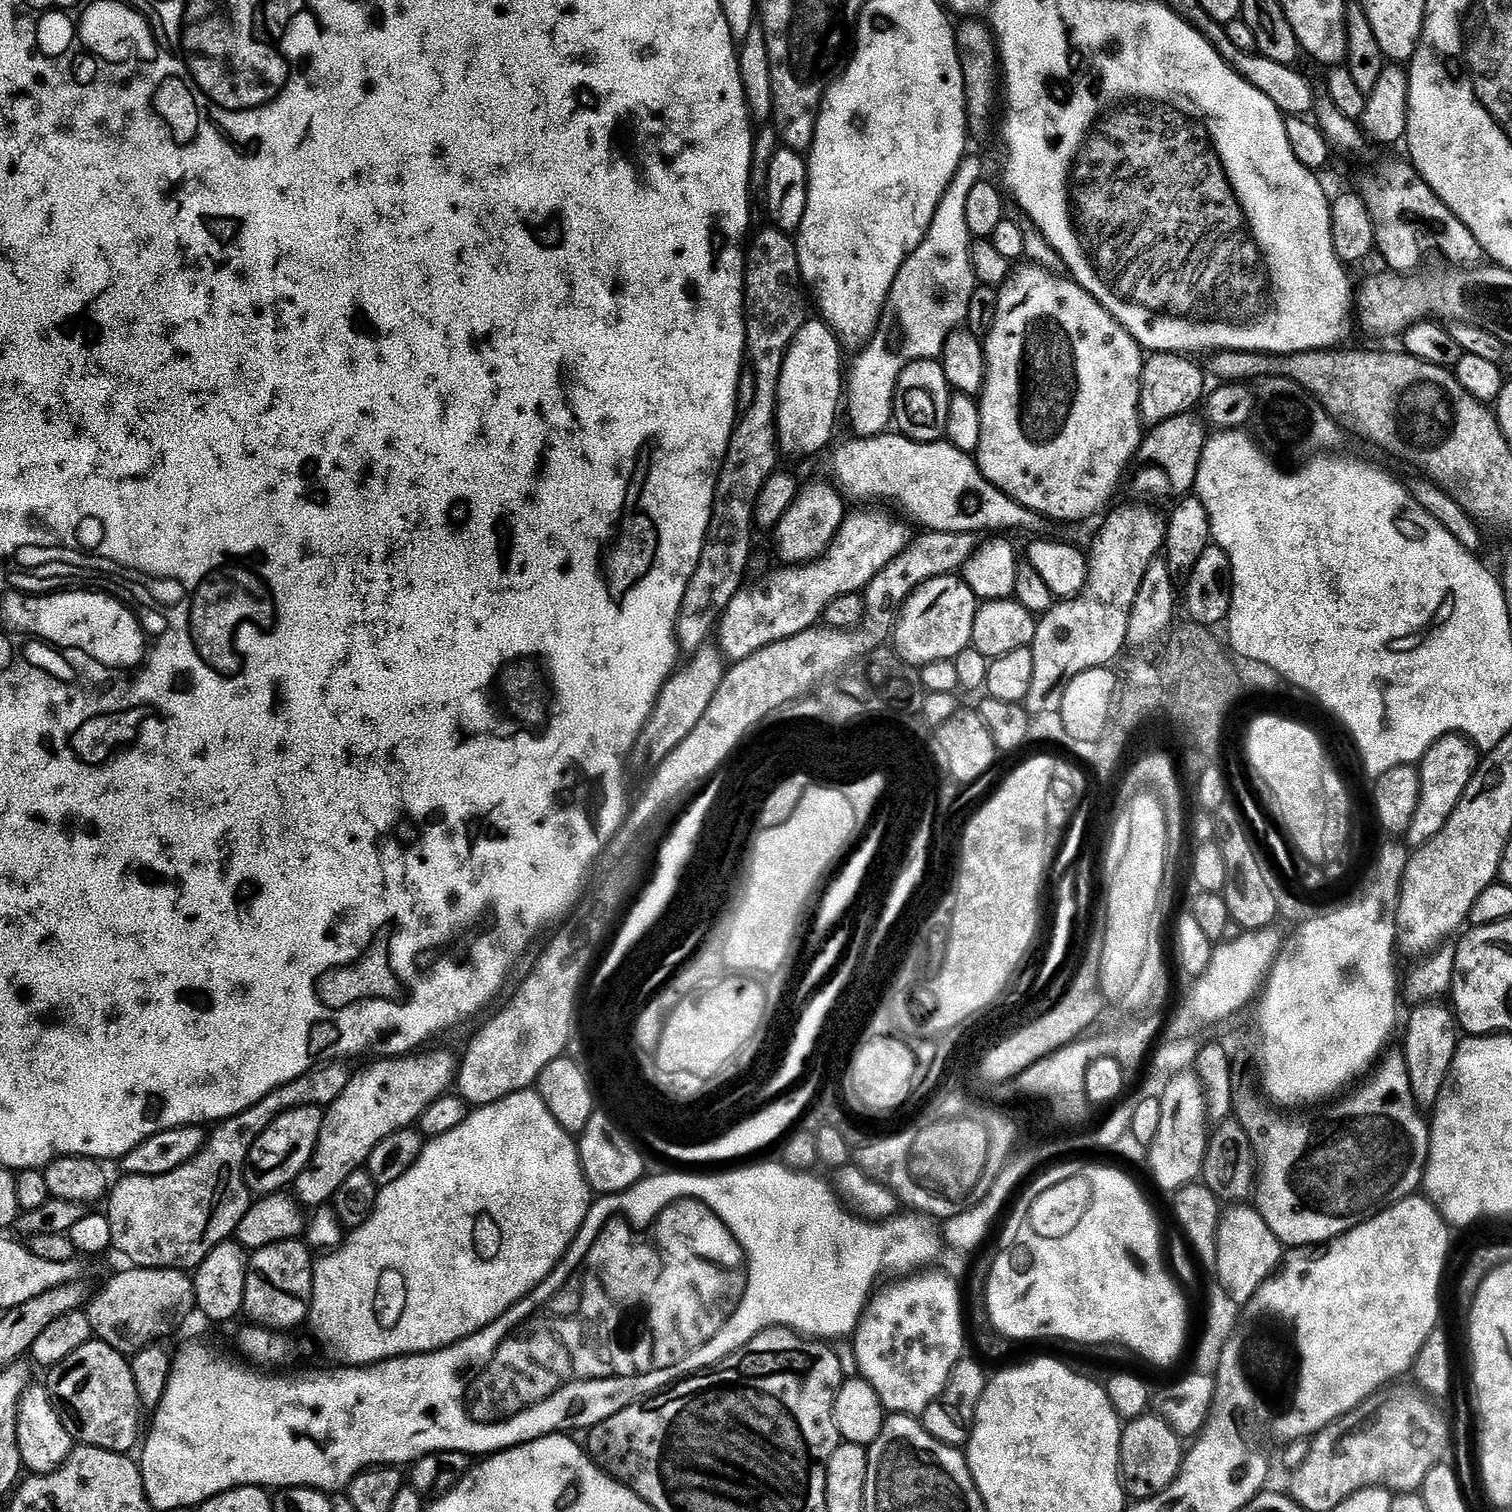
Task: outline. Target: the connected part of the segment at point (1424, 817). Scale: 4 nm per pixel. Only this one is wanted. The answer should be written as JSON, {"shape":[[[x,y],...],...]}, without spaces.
{"shape":[[[1459,734],[1443,736],[1434,747],[1428,750],[1432,756],[1425,754],[1423,760],[1419,761],[1418,764],[1420,797],[1416,813],[1413,814],[1406,833],[1406,840],[1409,840],[1407,843],[1413,849],[1423,847],[1446,826],[1447,820],[1454,814],[1455,808],[1459,806],[1482,760],[1476,745]]]}

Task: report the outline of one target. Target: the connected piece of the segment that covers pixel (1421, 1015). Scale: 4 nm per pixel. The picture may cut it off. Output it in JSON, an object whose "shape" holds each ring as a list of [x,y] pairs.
{"shape":[[[1440,1002],[1415,1005],[1408,1016],[1408,1029],[1404,1032],[1402,1055],[1410,1078],[1410,1090],[1417,1105],[1424,1110],[1435,1109],[1440,1091],[1448,1083],[1456,1046],[1462,1039],[1453,1009],[1442,1005]]]}

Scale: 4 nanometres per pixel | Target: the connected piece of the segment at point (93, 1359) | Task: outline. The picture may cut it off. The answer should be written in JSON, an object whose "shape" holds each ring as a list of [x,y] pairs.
{"shape":[[[90,1339],[74,1354],[47,1369],[46,1389],[54,1410],[77,1445],[89,1444],[111,1452],[131,1453],[142,1436],[142,1405],[134,1382],[132,1365],[125,1353]]]}

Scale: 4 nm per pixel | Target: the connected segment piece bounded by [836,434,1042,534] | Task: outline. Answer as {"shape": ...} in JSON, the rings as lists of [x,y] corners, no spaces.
{"shape":[[[881,434],[864,439],[849,438],[836,452],[836,476],[848,492],[856,496],[885,496],[897,500],[914,519],[921,529],[929,532],[958,532],[961,534],[1004,534],[1007,528],[1029,528],[1036,532],[1042,518],[1034,510],[1012,500],[1002,490],[998,490],[980,475],[980,465],[970,463],[969,453],[956,449],[943,439],[936,441],[914,441],[901,434]]]}

